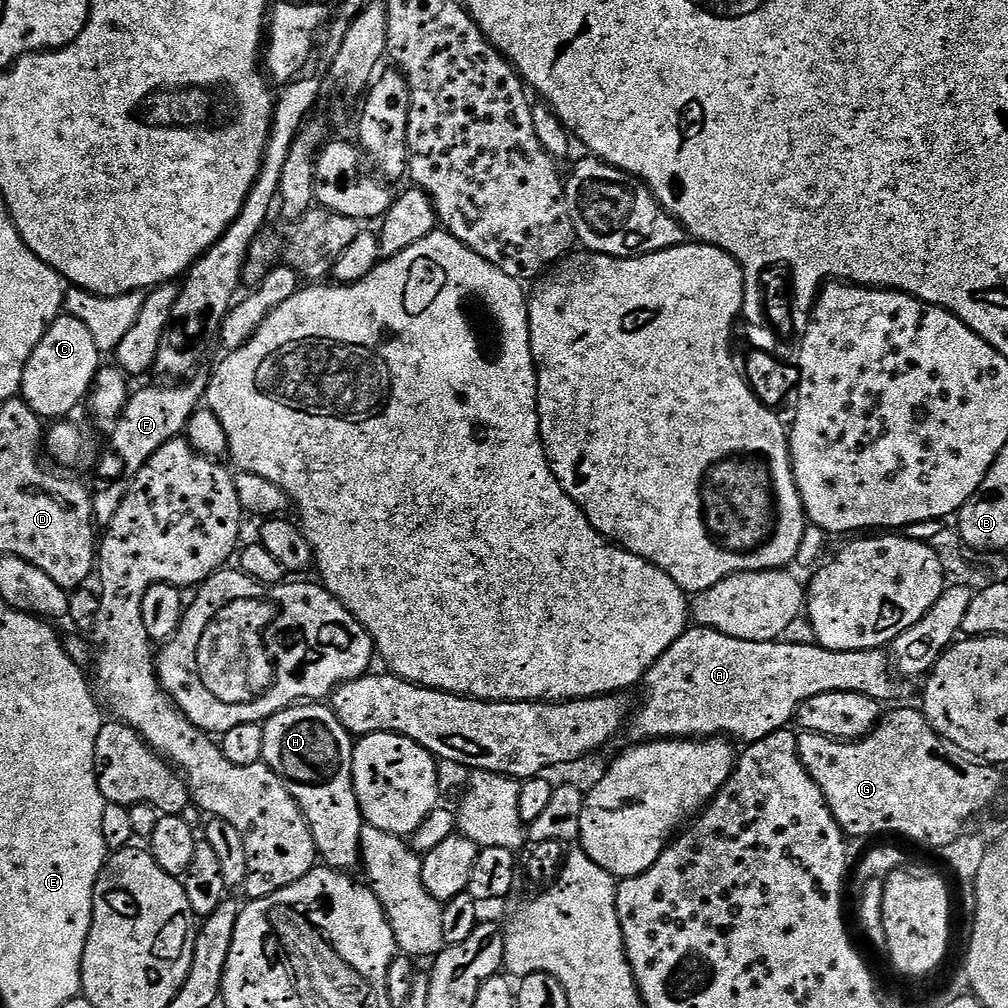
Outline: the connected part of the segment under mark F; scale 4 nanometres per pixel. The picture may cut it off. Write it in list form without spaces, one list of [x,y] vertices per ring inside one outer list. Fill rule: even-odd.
[[[193,375],[187,382],[169,383],[172,384],[169,388],[140,388],[137,392],[135,389],[129,395],[126,406],[111,425],[112,452],[124,464],[119,464],[114,457],[108,456],[105,460],[103,457],[94,468],[97,478],[104,483],[100,492],[91,493],[92,514],[97,525],[107,526],[114,514],[118,514],[118,506],[122,506],[128,485],[138,470],[142,470],[142,466],[146,466],[146,462],[150,462],[150,458],[154,458],[154,454],[166,446],[166,442],[185,435],[192,416],[201,407],[208,390],[209,377],[200,375]]]

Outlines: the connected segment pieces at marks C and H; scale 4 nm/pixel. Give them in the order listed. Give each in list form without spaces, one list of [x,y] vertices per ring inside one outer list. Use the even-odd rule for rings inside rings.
[[[62,314],[42,334],[42,342],[34,346],[30,362],[22,374],[20,396],[30,406],[30,410],[48,422],[68,418],[72,411],[89,399],[96,373],[102,367],[102,354],[94,346],[94,337],[90,330],[78,322],[78,318]],[[48,419],[48,420],[47,420]]]
[[[301,702],[284,708],[264,723],[264,758],[263,763],[273,768],[288,785],[290,794],[298,802],[306,822],[310,826],[310,834],[314,838],[314,846],[319,859],[329,868],[352,870],[361,863],[360,839],[364,829],[364,815],[360,812],[360,803],[354,790],[352,777],[352,749],[354,737],[342,726],[336,713],[324,702]]]

